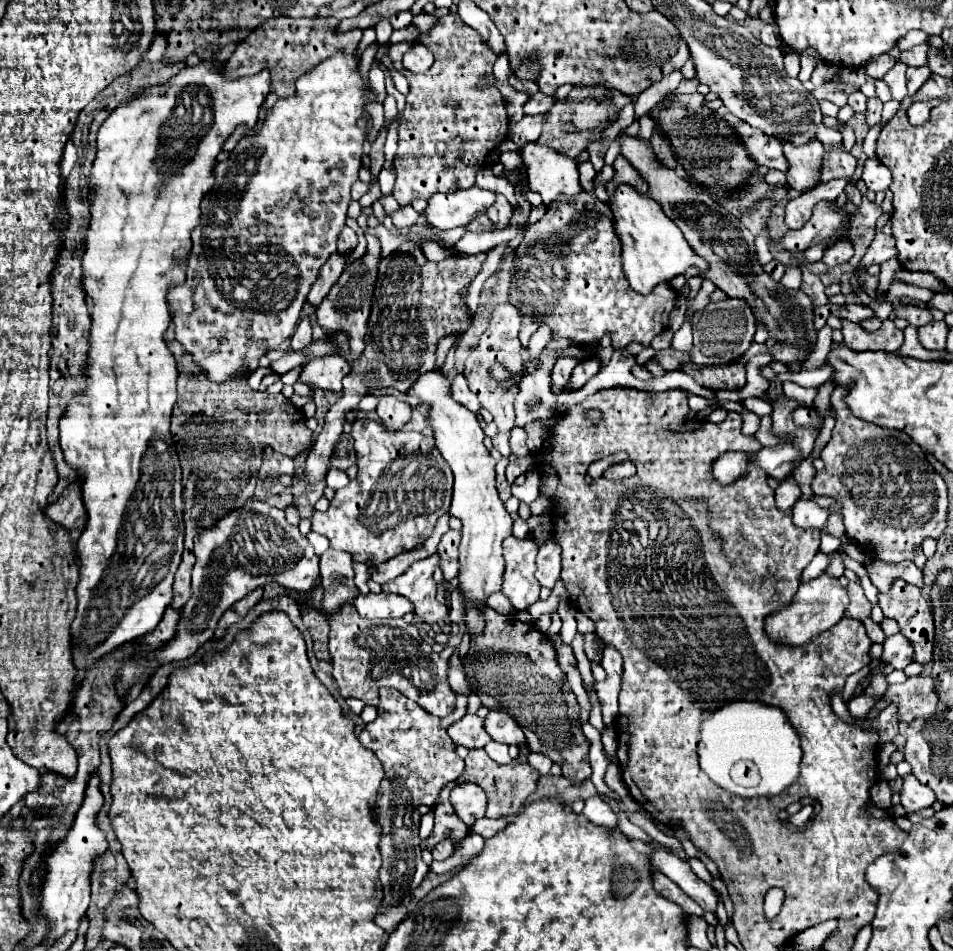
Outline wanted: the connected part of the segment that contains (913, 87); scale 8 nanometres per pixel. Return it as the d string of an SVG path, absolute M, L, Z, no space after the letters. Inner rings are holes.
M910 66L908 68L908 96L914 96L918 92L918 88L932 76L928 66Z

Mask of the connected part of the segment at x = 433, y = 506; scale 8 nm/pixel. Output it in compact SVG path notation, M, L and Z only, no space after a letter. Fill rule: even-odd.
M356 420L352 424L352 438L360 460L366 460L366 464L358 464L358 476L350 480L346 488L336 490L326 512L312 514L312 532L326 536L330 540L330 548L348 552L354 562L378 566L406 550L422 546L432 536L436 520L448 512L452 498L452 470L440 456L434 438L418 432L408 432L406 436L404 430L388 432L374 420Z

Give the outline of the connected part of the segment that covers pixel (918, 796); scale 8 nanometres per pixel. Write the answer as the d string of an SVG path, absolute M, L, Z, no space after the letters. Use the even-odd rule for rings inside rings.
M906 774L902 778L904 778L904 784L900 790L900 798L902 798L902 806L908 812L914 812L914 810L934 804L934 800L936 800L934 792L928 786L924 786L914 774Z

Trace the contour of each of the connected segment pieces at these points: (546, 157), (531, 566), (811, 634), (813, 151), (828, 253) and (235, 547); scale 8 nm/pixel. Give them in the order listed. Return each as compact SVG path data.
M526 142L518 152L528 172L528 186L532 192L542 196L544 204L558 200L560 194L574 196L580 192L578 166L574 158L542 146L540 142Z
M508 536L504 540L506 570L502 592L516 610L526 610L538 600L540 582L534 578L536 552L538 546L530 538L518 540L514 536Z
M820 574L812 582L800 584L796 596L792 598L792 602L786 608L780 608L780 610L768 614L764 618L764 630L766 630L768 638L778 644L802 646L802 644L814 640L824 630L832 628L844 616L846 604L848 604L848 594L840 586L838 578L828 576L828 574Z
M818 138L804 142L802 146L784 140L784 156L788 160L786 180L788 186L796 190L810 190L818 184L816 180L816 164L820 164L820 156L824 154L824 146Z
M840 242L840 244L834 244L834 246L830 246L830 248L824 250L824 258L822 258L822 262L824 262L826 266L834 268L834 266L838 266L838 264L848 262L848 260L852 258L852 254L854 254L852 244L848 244L848 242Z
M252 500L246 504L246 510L234 510L214 528L200 532L194 542L194 556L192 596L182 608L176 638L166 648L154 652L160 662L192 656L200 644L214 636L220 616L250 590L268 582L278 582L292 590L310 590L318 580L318 558L306 536L286 522L284 510L260 500Z

